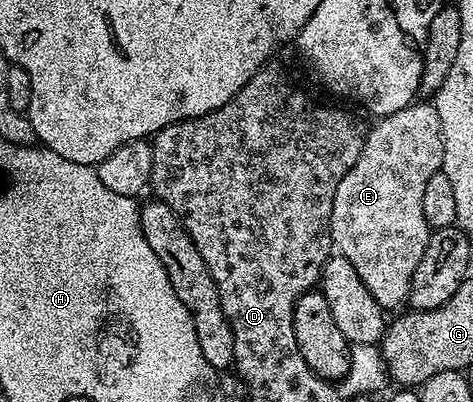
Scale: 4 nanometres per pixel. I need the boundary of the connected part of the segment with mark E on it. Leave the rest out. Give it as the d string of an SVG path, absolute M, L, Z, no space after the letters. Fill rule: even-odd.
M415 100L410 105L405 106L400 112L392 112L379 117L375 121L378 123L374 127L371 125L367 129L364 148L360 152L360 160L356 160L356 164L344 176L344 180L340 180L340 188L336 188L336 200L332 200L330 240L333 249L337 253L343 254L348 260L348 264L352 264L352 268L356 268L356 276L360 276L364 288L368 288L372 300L376 300L376 304L380 304L383 308L398 306L401 302L403 305L409 299L412 272L416 272L416 264L420 264L420 256L424 256L424 248L428 248L428 240L432 233L428 220L424 220L424 187L428 185L429 178L436 176L441 171L442 161L444 160L444 136L440 128L440 116L436 112L436 108L429 101L422 101L426 100Z

